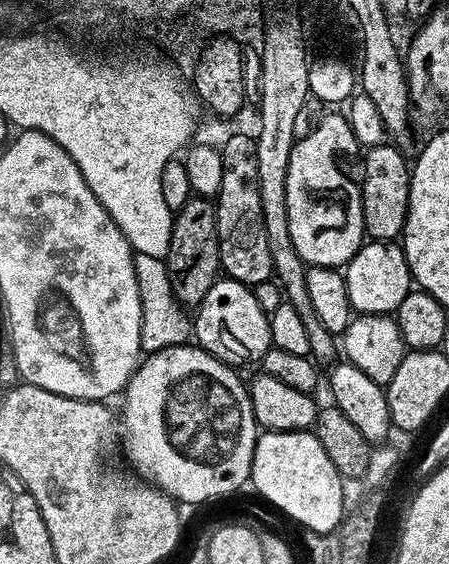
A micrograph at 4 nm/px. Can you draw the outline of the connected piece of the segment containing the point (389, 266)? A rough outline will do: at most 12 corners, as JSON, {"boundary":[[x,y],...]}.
{"boundary":[[368,240],[345,266],[356,314],[394,314],[413,288],[402,244]]}

